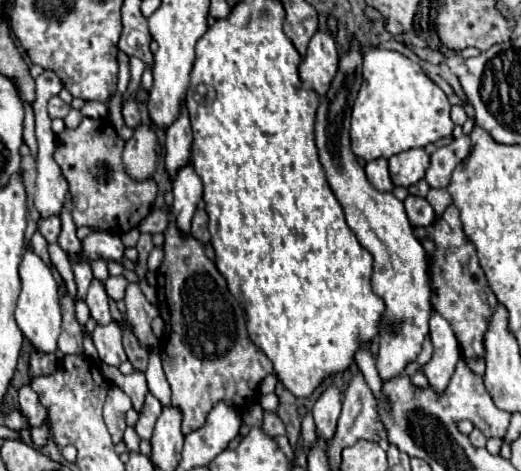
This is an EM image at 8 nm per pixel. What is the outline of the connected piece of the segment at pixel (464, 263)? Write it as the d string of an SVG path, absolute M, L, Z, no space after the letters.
M450 205L442 221L430 225L430 227L418 227L414 229L414 235L418 239L430 237L436 243L436 253L432 257L432 287L436 289L436 295L432 297L432 307L442 313L444 319L450 321L458 343L462 347L464 357L468 359L468 365L478 375L484 373L484 333L488 329L488 317L496 309L496 295L490 291L488 281L484 277L482 267L478 265L476 247L466 237L460 213L454 205Z

